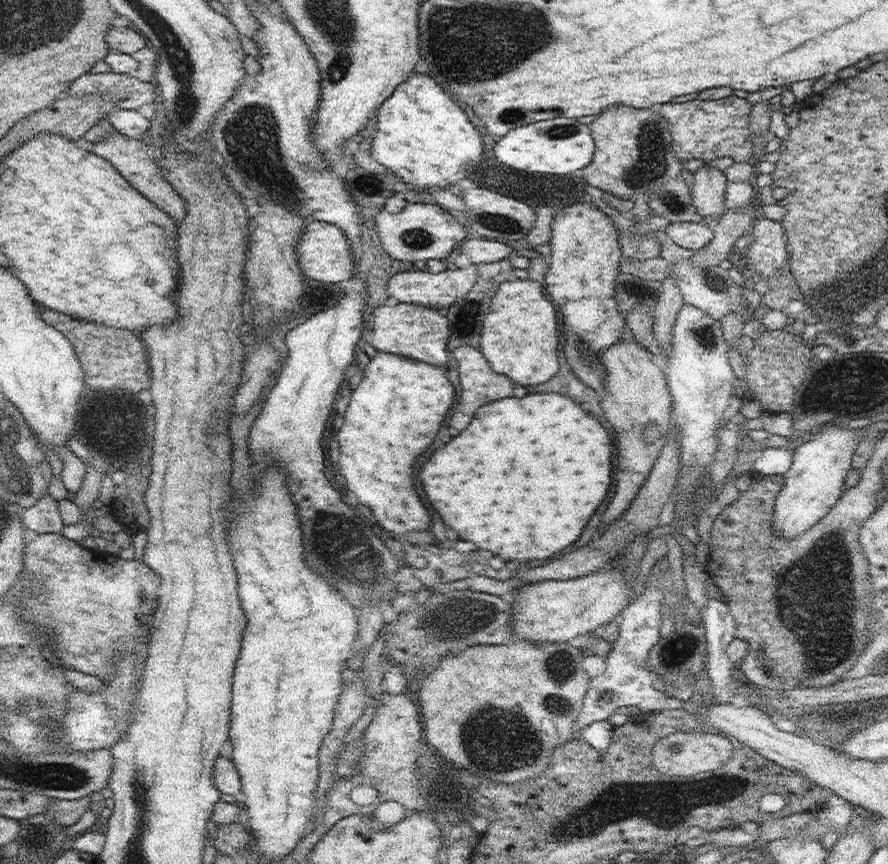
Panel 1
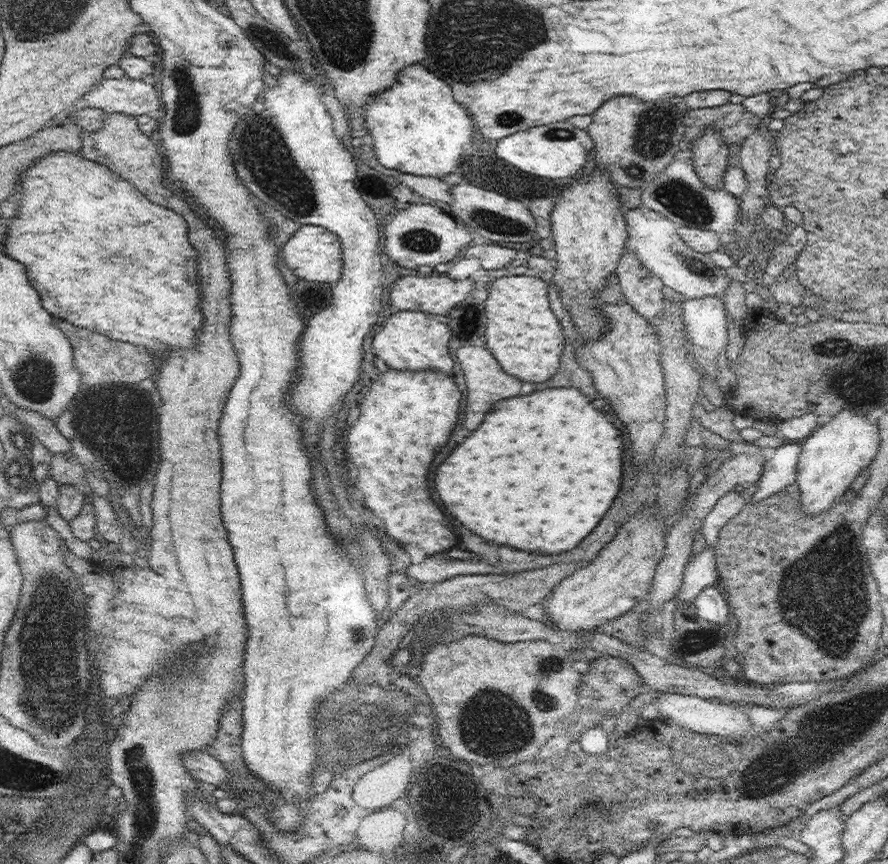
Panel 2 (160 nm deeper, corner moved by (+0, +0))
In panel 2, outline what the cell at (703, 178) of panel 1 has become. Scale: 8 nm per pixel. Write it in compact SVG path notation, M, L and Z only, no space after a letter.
M708 129L692 144L693 163L709 189L717 189L723 184L723 176L728 166L729 148L718 129Z

